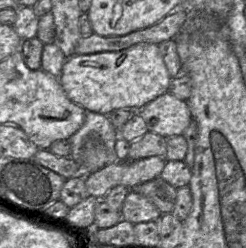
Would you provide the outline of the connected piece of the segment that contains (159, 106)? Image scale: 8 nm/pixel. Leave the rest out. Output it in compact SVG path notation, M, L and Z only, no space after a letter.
M169 91L147 103L138 111L148 131L165 138L182 135L193 120L187 101L178 99Z

